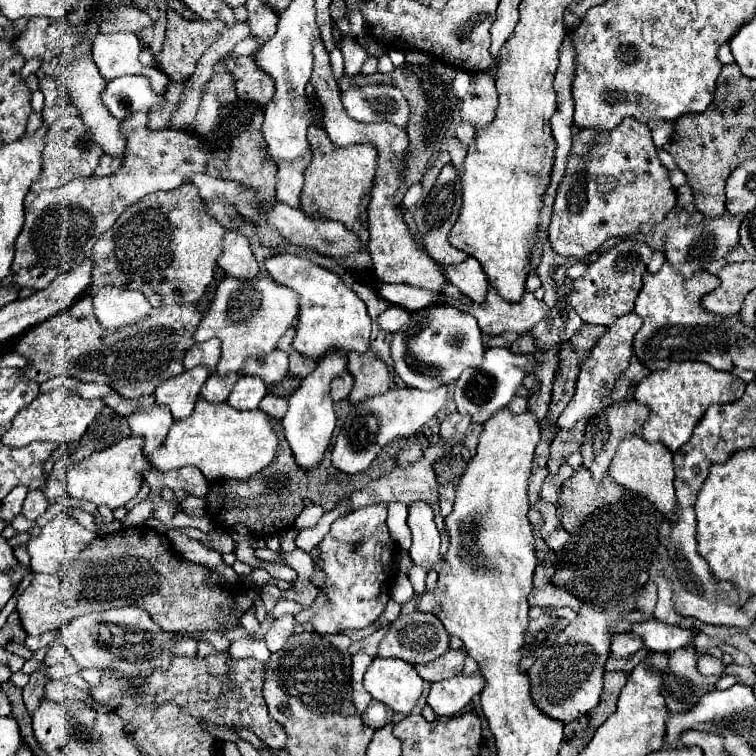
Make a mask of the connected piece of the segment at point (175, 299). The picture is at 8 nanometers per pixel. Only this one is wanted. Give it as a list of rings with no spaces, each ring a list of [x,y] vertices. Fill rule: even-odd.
[[[192,182],[176,190],[152,192],[128,206],[116,224],[98,238],[90,294],[94,296],[104,286],[120,286],[144,292],[154,308],[196,302],[214,276],[224,232],[222,224],[206,212]]]

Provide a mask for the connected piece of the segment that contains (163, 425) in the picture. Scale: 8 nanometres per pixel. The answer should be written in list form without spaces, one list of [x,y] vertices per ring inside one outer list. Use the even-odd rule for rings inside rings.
[[[156,404],[146,412],[134,412],[128,416],[128,424],[134,436],[144,438],[144,456],[150,458],[150,454],[154,454],[164,444],[166,434],[174,424],[174,416],[170,408]]]

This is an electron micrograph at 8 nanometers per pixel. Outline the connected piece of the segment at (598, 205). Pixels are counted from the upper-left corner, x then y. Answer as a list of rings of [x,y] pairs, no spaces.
[[[624,118],[622,124],[616,126],[612,132],[600,132],[594,128],[578,130],[572,138],[572,150],[568,158],[568,168],[558,186],[554,214],[548,228],[548,240],[554,252],[560,256],[582,260],[608,238],[628,236],[636,232],[648,234],[676,206],[676,190],[670,184],[668,168],[660,162],[656,154],[650,128],[646,124],[640,124],[638,120]]]

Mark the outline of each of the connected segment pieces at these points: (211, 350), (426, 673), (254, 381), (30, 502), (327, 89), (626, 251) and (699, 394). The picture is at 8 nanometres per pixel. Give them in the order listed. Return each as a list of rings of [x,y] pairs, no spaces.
[[[212,338],[212,340],[206,340],[206,342],[196,342],[184,356],[184,368],[190,370],[190,368],[196,368],[198,364],[204,364],[208,366],[210,370],[216,368],[220,360],[220,340],[218,338]]]
[[[448,650],[444,656],[434,660],[432,664],[418,664],[416,670],[422,676],[422,680],[438,682],[438,680],[458,676],[462,672],[464,658],[466,658],[466,650]]]
[[[240,376],[234,384],[232,394],[228,396],[228,404],[236,410],[252,410],[266,394],[268,386],[258,376]]]
[[[32,490],[32,492],[28,492],[28,496],[24,500],[22,516],[26,516],[28,520],[36,520],[46,512],[46,508],[48,508],[48,502],[42,496],[42,492],[40,490]]]
[[[322,42],[314,44],[314,72],[312,72],[312,86],[318,92],[318,100],[322,102],[322,112],[324,112],[324,130],[328,138],[336,146],[350,146],[354,142],[368,142],[374,144],[378,152],[378,166],[376,170],[376,180],[374,188],[370,192],[370,204],[368,204],[368,232],[370,232],[370,242],[368,250],[374,262],[374,274],[382,282],[390,284],[412,284],[420,288],[428,288],[432,292],[442,292],[442,286],[446,284],[446,278],[442,274],[442,268],[424,252],[424,248],[414,240],[410,234],[400,208],[394,202],[396,190],[402,186],[404,178],[404,156],[408,148],[408,134],[406,130],[396,128],[394,124],[380,122],[380,124],[364,124],[358,120],[352,120],[340,100],[340,88],[336,82],[334,88],[334,72],[330,64],[330,56],[324,48]]]
[[[622,240],[606,254],[602,254],[596,262],[592,262],[582,278],[574,280],[574,288],[568,296],[568,302],[584,322],[608,326],[624,312],[634,310],[634,300],[642,288],[642,274],[658,272],[662,264],[664,264],[664,254],[652,250],[646,242]]]
[[[672,362],[666,370],[656,370],[644,378],[634,392],[634,398],[650,408],[650,416],[644,422],[642,438],[648,442],[660,442],[670,452],[676,452],[692,436],[692,428],[706,412],[710,404],[734,402],[744,394],[746,384],[734,372],[714,370],[704,362]]]

